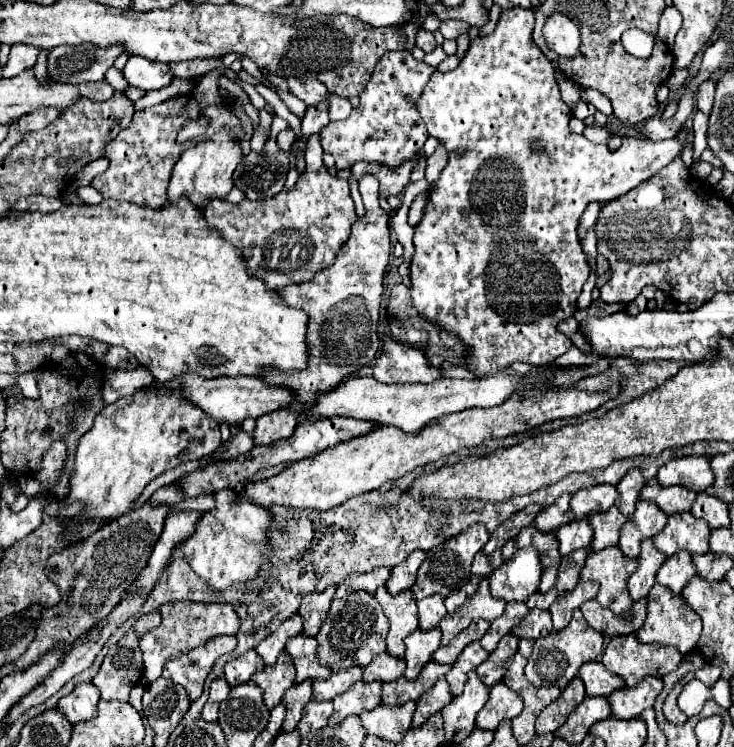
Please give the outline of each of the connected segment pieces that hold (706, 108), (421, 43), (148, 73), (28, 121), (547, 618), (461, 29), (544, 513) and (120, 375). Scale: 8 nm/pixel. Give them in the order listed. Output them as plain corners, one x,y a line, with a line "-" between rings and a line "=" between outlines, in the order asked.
705,81
699,91
697,91
697,109
705,115
711,113
711,105
713,105
713,95
715,95
715,81
=
419,27
415,41
417,41
417,47
421,47
425,53
433,51
433,49
435,49
435,45
437,45
437,43
435,43
435,37
433,37
433,33
425,31
423,27
=
129,57
129,61
123,67
123,77
127,85
151,91
151,89
161,89
171,83
173,75
169,71
169,65
157,63
157,61
147,61
145,57
=
49,107
49,109
39,109
39,113
29,113
27,117
19,117
15,119
15,125
21,133
27,133
27,131
37,131
37,129
43,129
47,127
51,121
55,121
57,117
61,115
61,109
55,109
55,107
=
541,609
529,611
529,615
519,625
515,625
515,629
511,633
515,637
527,637
527,639
547,637
551,633
551,615
549,615
549,611
541,611
=
441,21
439,31
443,33
445,39
457,39
459,35
463,35
469,27
463,21
=
561,495
559,501
555,501
551,507
543,507
543,509
537,513
537,517
535,517
535,527
537,527
541,533
551,533
551,531
555,531
557,527
569,523
569,521
573,519
569,501
571,501
571,495
=
137,365
137,369
131,369
131,371
107,373
107,379
103,385
103,403
109,405
121,397
129,397
131,393
135,393
145,385
151,385
153,381
155,377
151,377
151,371
143,369
141,365

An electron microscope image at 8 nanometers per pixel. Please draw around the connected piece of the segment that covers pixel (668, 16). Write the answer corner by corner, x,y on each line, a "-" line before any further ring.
672,5
667,7
661,15
657,29
657,37
667,43
669,49
674,45
675,37
682,25
682,15

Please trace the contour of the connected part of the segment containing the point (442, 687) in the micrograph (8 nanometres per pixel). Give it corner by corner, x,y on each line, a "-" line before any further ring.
439,679
423,697
417,701
417,711
413,715
411,727
421,727
427,719
431,719
437,711
441,711
445,705
449,705
453,699
449,685
445,679

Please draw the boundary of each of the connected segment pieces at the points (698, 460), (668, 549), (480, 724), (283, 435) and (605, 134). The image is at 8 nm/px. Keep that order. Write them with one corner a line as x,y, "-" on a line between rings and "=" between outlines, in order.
683,457
663,465
657,473
657,481
661,487
683,485
699,493
713,485
713,473
707,457
=
677,513
669,517
665,529
653,537
653,543
667,557
679,551
695,555
709,551
709,535
711,529
707,521
697,519
691,513
=
497,683
489,691
489,701
477,715
477,729
495,731
503,719
513,719
523,709
521,697
505,683
=
279,409
279,413
269,413
257,419
257,429
253,433
255,445
271,445
279,439
287,439
293,435
295,425
299,423
301,411
295,409
=
589,125
589,127
585,127
583,135
585,135
585,137
589,139
589,141
593,141
593,143
607,143
607,139
609,139
611,131
607,131
605,127
597,127
597,125

